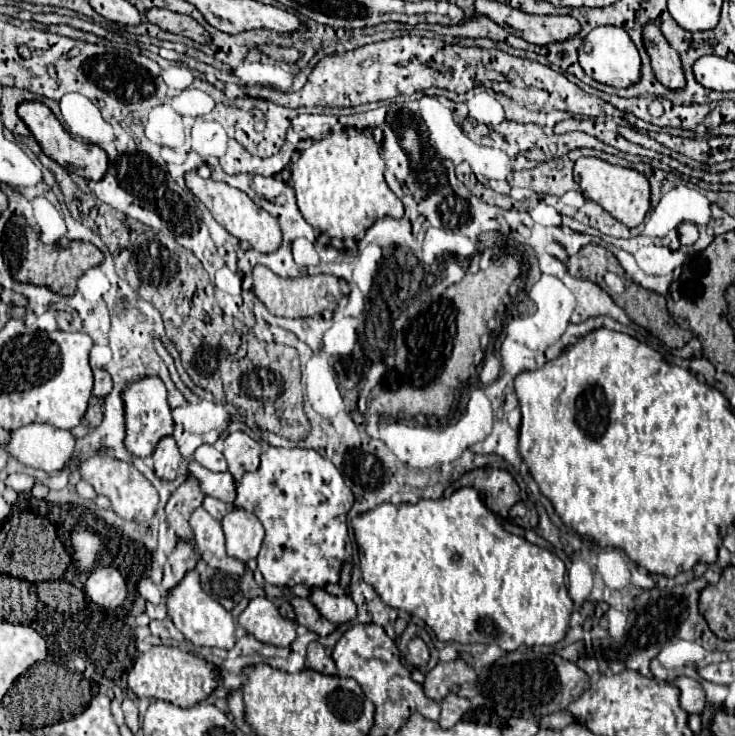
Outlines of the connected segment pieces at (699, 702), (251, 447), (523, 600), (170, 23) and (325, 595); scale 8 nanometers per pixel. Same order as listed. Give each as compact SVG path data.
M677 678L671 684L675 684L681 690L681 708L689 714L701 714L705 710L707 698L705 698L705 690L703 686L693 680L693 678Z
M231 432L225 438L223 456L235 480L239 480L245 472L255 472L259 468L261 450L263 450L261 444L247 436L245 432Z
M459 488L455 490L449 498L439 498L439 500L419 500L417 504L379 504L377 508L357 516L353 520L353 530L355 530L355 540L359 546L359 558L361 558L361 572L367 584L371 584L375 588L375 592L379 594L379 598L397 610L405 610L417 618L421 618L441 642L459 642L459 644L499 644L503 650L513 652L519 648L519 644L525 646L541 646L541 644L557 644L559 640L565 638L565 632L569 628L569 616L573 610L573 602L567 594L565 588L565 564L549 550L539 548L531 542L527 542L525 538L519 538L515 534L509 534L495 518L495 514L491 510L487 510L487 506L481 502L479 492L475 488Z
M151 8L151 10L147 12L147 18L149 18L149 22L157 24L161 30L187 36L187 38L191 38L191 40L195 40L195 42L199 42L199 44L211 44L209 32L207 32L197 20L193 20L191 16L175 14L175 12L171 12L171 10Z
M311 588L309 600L333 624L349 622L357 616L357 606L349 596L333 596L323 588Z

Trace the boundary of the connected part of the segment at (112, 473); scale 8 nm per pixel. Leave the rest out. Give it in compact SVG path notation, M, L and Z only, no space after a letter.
M93 456L89 460L85 460L81 464L81 478L87 480L97 494L105 494L111 500L111 510L121 516L123 520L137 520L137 522L145 522L149 518L153 518L157 504L159 504L159 496L157 490L151 486L151 482L129 462L121 462L115 458L107 458L107 456Z

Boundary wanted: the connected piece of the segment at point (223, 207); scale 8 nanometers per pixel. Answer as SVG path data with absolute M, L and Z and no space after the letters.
M187 172L185 174L185 184L187 188L211 210L213 218L235 238L239 240L247 240L251 244L253 250L269 254L275 252L281 246L281 230L279 230L279 222L265 212L261 206L257 206L245 192L227 186L225 182L215 182L211 178L201 178L197 172Z

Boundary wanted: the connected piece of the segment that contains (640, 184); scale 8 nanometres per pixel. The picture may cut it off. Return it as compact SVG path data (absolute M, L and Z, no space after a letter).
M579 158L575 162L575 174L577 174L577 178L581 178L579 186L583 190L583 196L593 200L595 204L603 206L615 220L619 220L621 224L625 224L629 228L639 226L643 222L647 210L651 208L649 182L637 170L613 166L605 160L599 160L599 158Z

